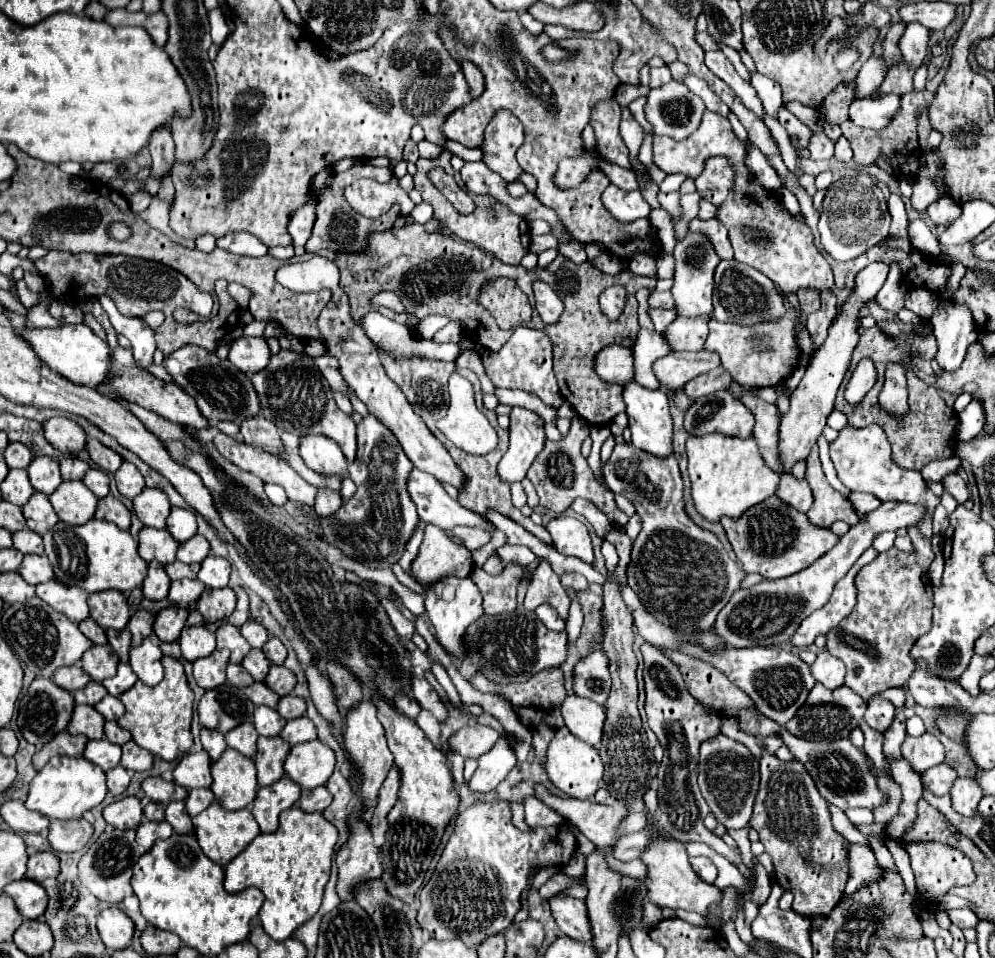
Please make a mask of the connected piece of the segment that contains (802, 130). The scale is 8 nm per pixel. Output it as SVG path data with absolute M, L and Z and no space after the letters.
M780 107L780 109L778 109L778 121L780 121L780 125L788 131L788 135L798 137L800 151L802 151L802 159L808 159L808 149L806 149L806 145L808 145L808 141L810 141L810 137L812 137L812 131L810 131L802 121L798 121L786 107Z

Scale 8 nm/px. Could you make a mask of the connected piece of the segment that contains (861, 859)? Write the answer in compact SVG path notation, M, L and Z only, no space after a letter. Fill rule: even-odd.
M852 845L852 849L850 849L850 873L852 873L850 883L846 885L842 899L856 893L860 887L872 885L884 877L884 871L878 865L874 853L860 845Z

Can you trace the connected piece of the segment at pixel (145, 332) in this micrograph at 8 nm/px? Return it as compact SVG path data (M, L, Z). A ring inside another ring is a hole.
M98 297L100 305L110 317L110 323L114 325L116 333L122 333L130 343L134 351L134 359L140 365L150 365L152 355L156 351L156 341L154 341L154 329L148 327L148 323L140 317L124 317L112 303L110 297Z

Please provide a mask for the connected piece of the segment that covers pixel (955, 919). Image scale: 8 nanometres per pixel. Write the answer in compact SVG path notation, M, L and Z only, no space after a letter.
M966 907L964 909L948 909L946 913L948 913L950 921L954 925L958 925L960 929L964 929L964 927L976 927L976 923L978 923L978 917L974 915L974 911L970 911Z

